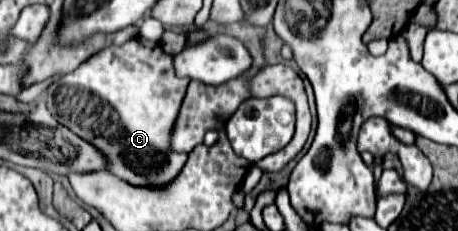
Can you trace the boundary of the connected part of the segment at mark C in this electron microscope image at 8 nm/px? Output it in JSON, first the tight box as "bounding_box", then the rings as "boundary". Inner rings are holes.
{"bounding_box":[46,36,190,187],"boundary":[[[137,36],[122,47],[112,45],[102,49],[78,69],[64,75],[60,83],[52,83],[46,89],[46,105],[60,125],[94,145],[106,157],[106,171],[130,185],[164,187],[180,175],[180,169],[188,159],[188,155],[172,149],[172,129],[176,125],[188,81],[190,79],[178,79],[174,75],[172,57],[166,55],[159,42],[150,48],[147,41]]]}

